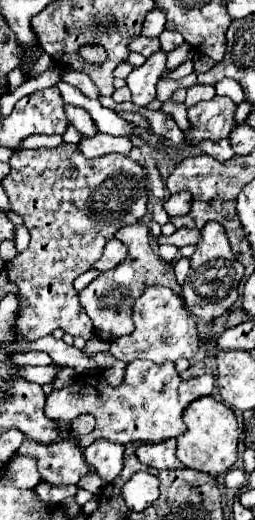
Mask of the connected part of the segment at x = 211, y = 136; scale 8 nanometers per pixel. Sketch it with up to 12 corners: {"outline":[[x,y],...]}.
{"outline":[[214,96],[188,110],[188,140],[228,138],[236,104]]}

